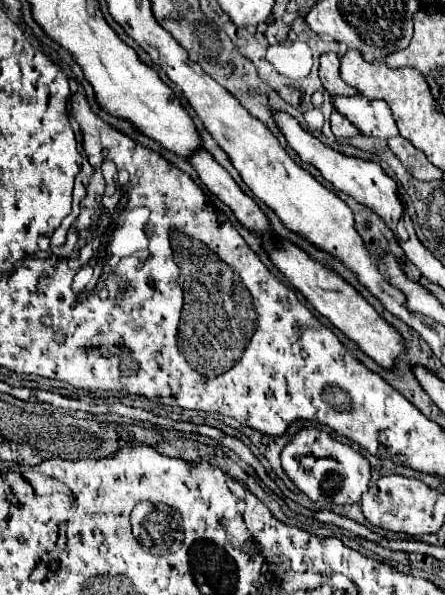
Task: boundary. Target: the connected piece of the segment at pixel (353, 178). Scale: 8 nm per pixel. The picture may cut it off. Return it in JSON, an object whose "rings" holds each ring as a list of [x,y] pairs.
{"rings":[[[282,111],[276,113],[276,123],[282,129],[288,145],[300,155],[302,161],[314,165],[322,173],[322,177],[326,181],[330,181],[338,191],[348,193],[350,197],[354,197],[356,201],[360,201],[362,205],[366,205],[374,213],[378,213],[384,219],[384,223],[396,233],[396,225],[404,215],[404,207],[402,207],[402,201],[398,197],[396,181],[392,177],[388,177],[378,163],[364,161],[364,159],[358,159],[358,157],[346,157],[346,155],[342,155],[334,149],[328,149],[324,143],[320,143],[316,137],[312,137],[308,131],[304,131],[296,119],[292,119],[290,115],[286,115]]]}

